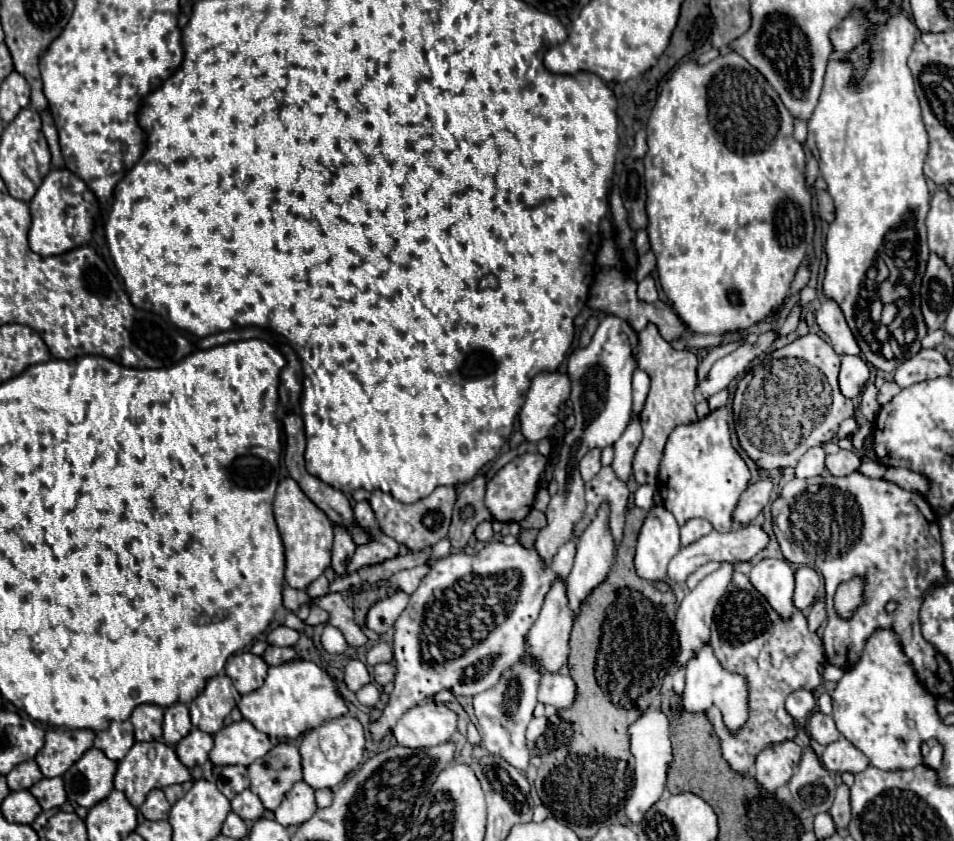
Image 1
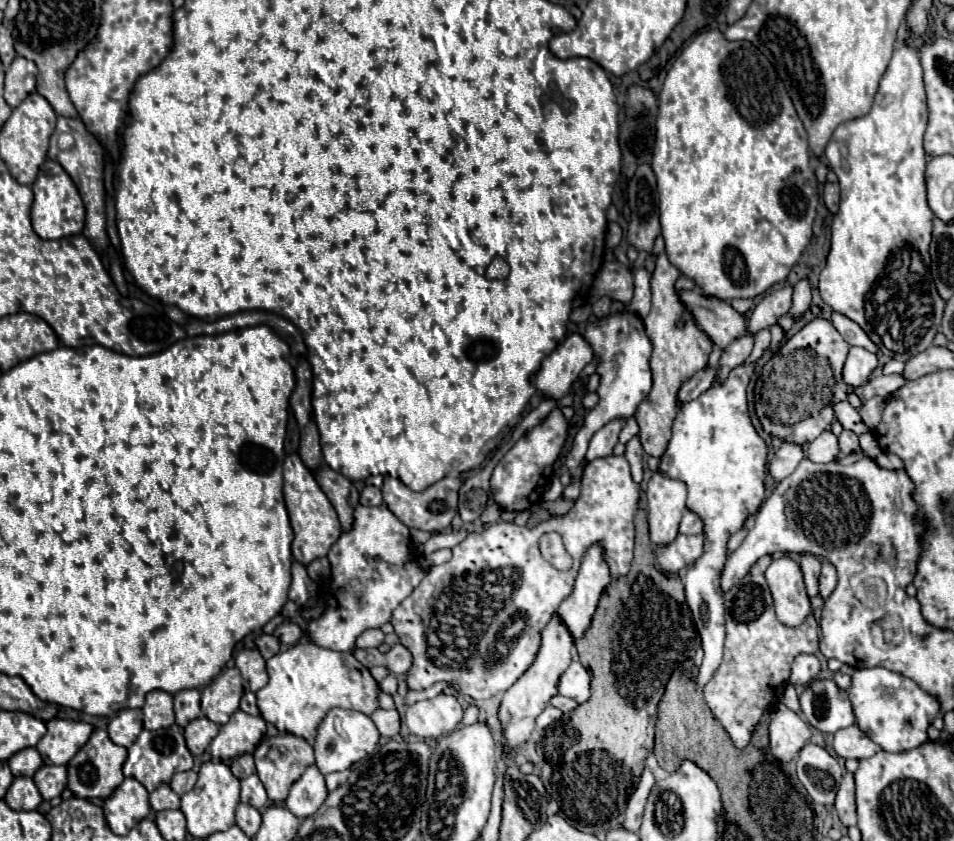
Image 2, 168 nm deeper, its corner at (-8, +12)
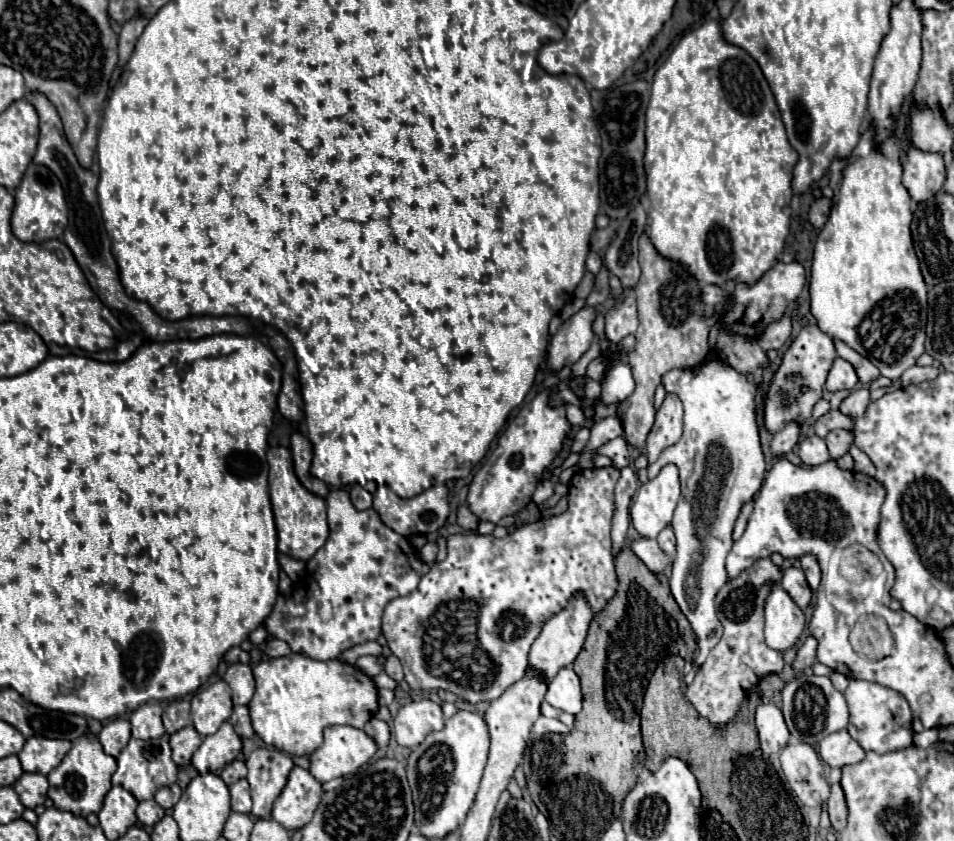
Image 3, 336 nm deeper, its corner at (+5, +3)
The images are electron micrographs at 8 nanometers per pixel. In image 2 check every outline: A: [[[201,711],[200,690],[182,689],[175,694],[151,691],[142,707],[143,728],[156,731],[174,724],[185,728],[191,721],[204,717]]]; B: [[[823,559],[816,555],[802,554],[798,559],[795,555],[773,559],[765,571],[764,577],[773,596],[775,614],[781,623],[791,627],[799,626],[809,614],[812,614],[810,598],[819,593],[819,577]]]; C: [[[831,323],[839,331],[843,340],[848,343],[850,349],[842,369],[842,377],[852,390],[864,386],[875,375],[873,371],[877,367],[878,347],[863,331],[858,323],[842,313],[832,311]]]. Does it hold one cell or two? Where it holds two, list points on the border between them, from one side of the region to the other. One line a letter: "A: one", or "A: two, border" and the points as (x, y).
A: two, border (173, 694), (173, 709), (175, 723)
B: two, border (798, 559), (805, 592), (810, 597)
C: two, border (850, 346), (862, 346), (876, 354)

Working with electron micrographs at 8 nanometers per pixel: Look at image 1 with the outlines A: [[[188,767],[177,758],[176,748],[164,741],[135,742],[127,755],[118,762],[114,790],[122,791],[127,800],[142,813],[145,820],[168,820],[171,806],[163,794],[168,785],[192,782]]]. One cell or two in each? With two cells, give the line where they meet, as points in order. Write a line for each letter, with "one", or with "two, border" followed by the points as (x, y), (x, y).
A: two, border (161, 790), (153, 788), (146, 795), (138, 809)

